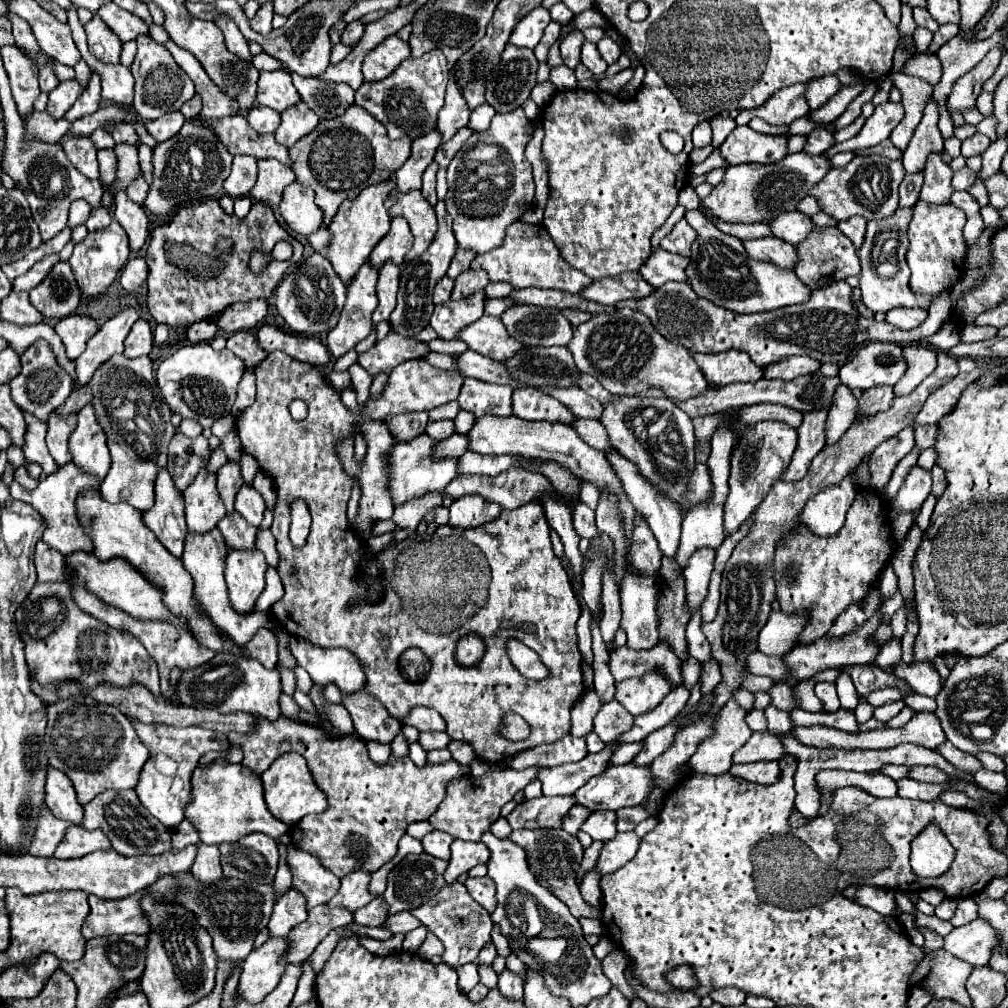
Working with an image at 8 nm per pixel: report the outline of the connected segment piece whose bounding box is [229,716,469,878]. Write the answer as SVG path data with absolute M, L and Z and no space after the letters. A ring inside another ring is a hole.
M279 716L275 722L259 718L251 734L245 736L229 734L229 742L237 744L243 750L243 766L251 768L257 774L263 774L271 766L271 762L285 752L299 752L301 756L305 756L317 786L327 794L329 808L321 814L305 816L297 826L293 826L293 846L315 854L323 862L323 866L329 868L337 878L343 878L355 868L369 874L379 870L385 862L389 862L397 854L397 842L405 834L405 828L411 822L427 820L437 810L437 806L445 798L445 784L453 778L461 778L469 774L469 766L461 766L455 760L449 760L445 764L427 764L419 768L411 762L409 756L403 758L391 756L387 764L375 764L369 758L367 746L361 738L347 736L341 740L331 740L325 736L323 730L307 724L297 724L295 720L285 716Z

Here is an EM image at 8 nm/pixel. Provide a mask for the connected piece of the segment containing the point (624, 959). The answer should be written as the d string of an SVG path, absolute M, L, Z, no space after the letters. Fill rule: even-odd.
M618 949L610 954L608 954L602 961L602 968L605 976L611 980L611 984L615 986L615 988L619 988L629 1000L633 1000L635 998L635 994L633 994L633 990L631 990L631 986L629 986L629 982L627 982L627 978L625 978L625 968L627 968L628 957L626 954Z

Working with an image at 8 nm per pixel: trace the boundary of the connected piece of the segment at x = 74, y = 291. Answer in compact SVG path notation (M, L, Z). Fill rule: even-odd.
M59 262L49 276L29 292L29 302L49 320L61 320L75 312L81 292L67 262Z

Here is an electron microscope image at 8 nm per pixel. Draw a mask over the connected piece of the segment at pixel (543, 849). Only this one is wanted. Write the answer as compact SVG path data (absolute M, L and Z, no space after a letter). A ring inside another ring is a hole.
M513 830L509 836L515 844L519 844L527 852L527 862L533 874L545 888L549 888L557 898L561 898L575 918L595 918L601 920L601 910L585 904L581 892L575 884L575 872L583 860L583 846L579 840L565 830Z

